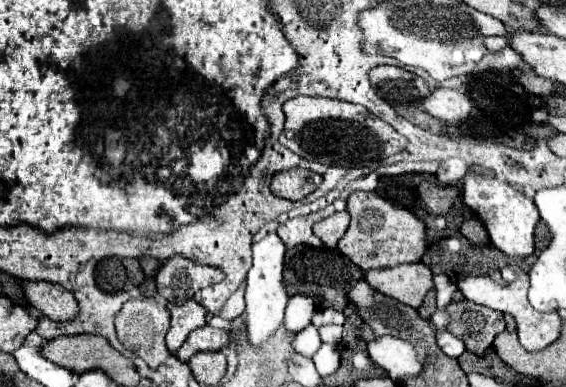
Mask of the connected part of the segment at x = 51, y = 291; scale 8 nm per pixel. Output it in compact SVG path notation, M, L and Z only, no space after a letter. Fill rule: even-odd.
M23 281L23 293L29 303L53 321L71 321L77 313L77 301L71 291L57 283Z

